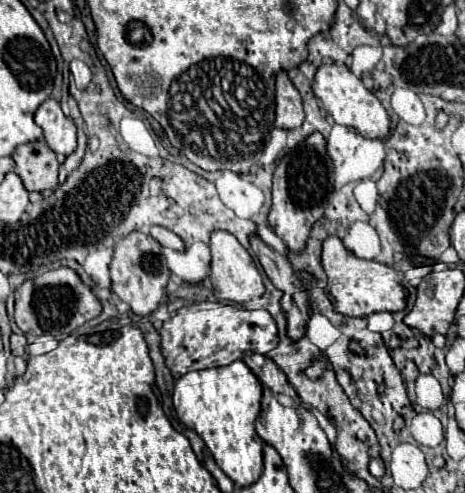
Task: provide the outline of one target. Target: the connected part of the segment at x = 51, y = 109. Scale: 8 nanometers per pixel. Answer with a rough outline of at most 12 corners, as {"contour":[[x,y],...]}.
{"contour":[[55,98],[35,112],[45,142],[69,156],[77,146],[75,124]]}

